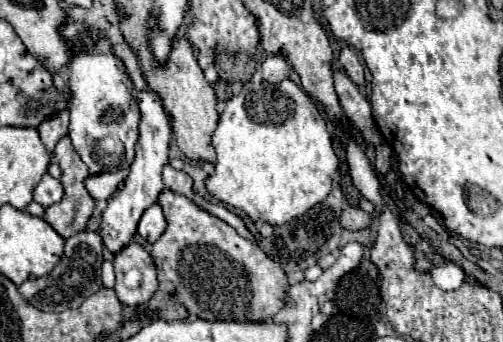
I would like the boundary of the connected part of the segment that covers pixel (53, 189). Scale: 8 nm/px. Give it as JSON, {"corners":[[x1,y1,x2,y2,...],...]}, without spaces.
{"corners":[[48,173,42,177,42,181,34,189,34,201,40,203,42,207,50,207,58,203,64,197,64,187,58,179,50,177]]}

